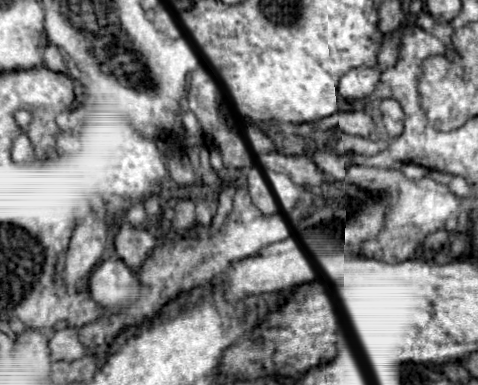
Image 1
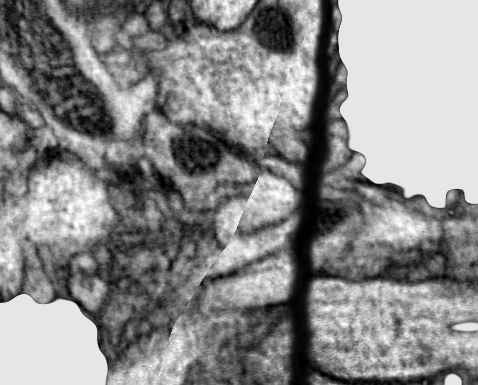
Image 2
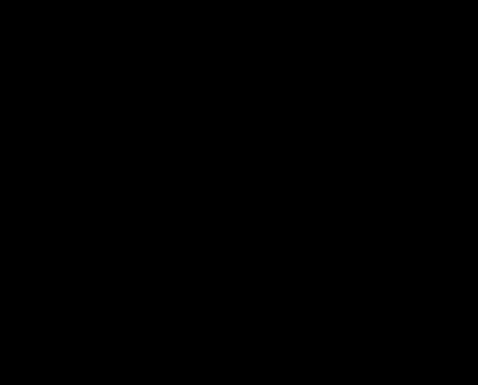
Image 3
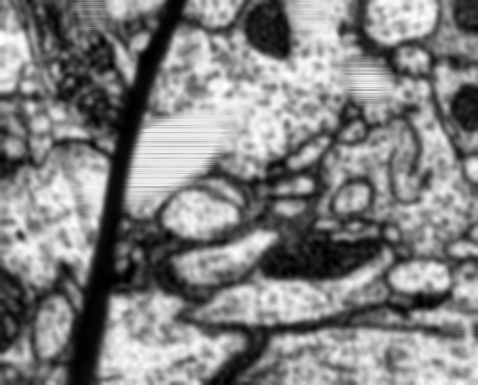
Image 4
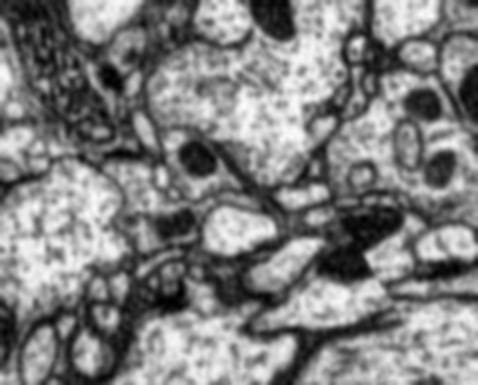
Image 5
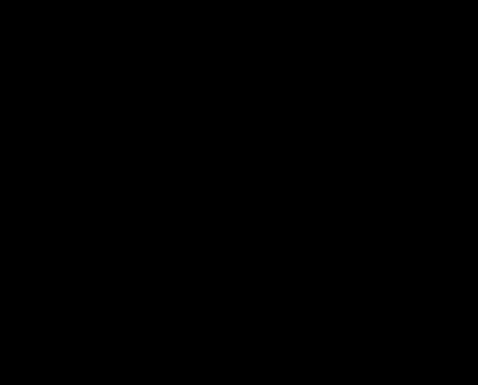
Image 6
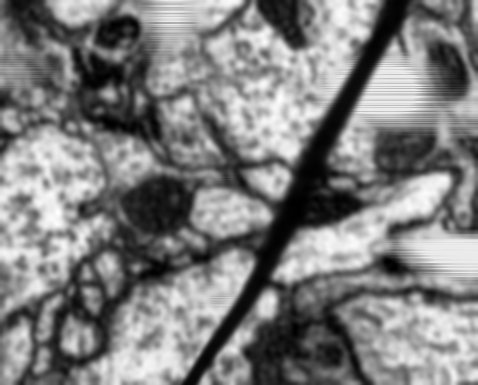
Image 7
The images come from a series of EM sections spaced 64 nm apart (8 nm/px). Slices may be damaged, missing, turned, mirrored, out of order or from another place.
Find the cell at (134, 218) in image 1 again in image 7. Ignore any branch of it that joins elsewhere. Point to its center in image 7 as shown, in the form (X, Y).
(86, 275)

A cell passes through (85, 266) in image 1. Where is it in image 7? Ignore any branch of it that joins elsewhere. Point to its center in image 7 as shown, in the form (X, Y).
(17, 349)

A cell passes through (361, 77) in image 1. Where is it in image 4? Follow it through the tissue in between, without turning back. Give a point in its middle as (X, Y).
(355, 130)

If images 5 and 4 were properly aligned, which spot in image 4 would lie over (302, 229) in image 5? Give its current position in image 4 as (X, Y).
(265, 220)

